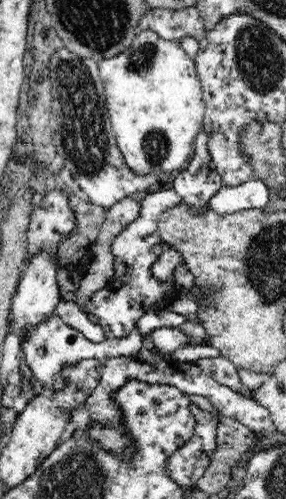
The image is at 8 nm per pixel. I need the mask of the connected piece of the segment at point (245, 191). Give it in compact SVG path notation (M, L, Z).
M250 179L238 186L222 186L210 198L208 206L216 214L228 214L248 209L264 209L270 191L264 181Z

